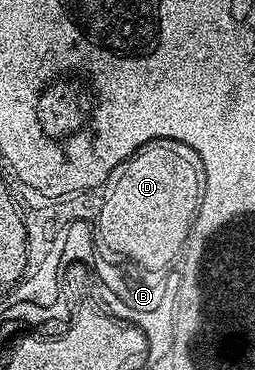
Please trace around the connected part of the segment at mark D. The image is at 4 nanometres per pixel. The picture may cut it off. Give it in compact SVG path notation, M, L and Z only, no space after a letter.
M154 138L149 146L142 147L138 153L124 159L106 178L104 204L100 208L96 225L96 237L103 247L111 250L118 258L135 259L144 264L160 264L179 261L186 248L186 237L190 226L200 213L200 203L204 189L204 175L200 156L188 144L176 140Z

